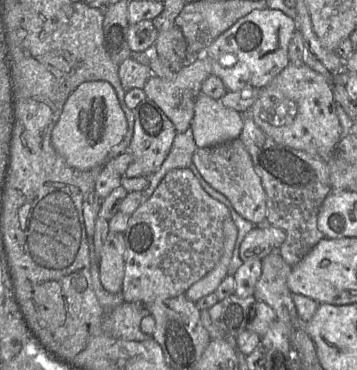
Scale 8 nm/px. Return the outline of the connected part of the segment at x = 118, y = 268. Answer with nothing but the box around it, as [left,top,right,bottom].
[99,231,124,294]

